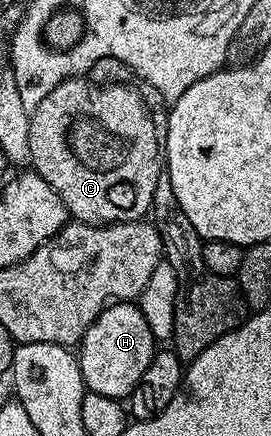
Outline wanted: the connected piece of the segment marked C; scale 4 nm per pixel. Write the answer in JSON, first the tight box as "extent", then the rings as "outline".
{"extent":[29,78,163,224],"outline":[[[88,78],[64,80],[62,84],[55,86],[55,90],[51,90],[51,94],[47,94],[47,98],[43,98],[43,102],[39,102],[39,106],[35,106],[35,110],[29,117],[31,126],[29,159],[32,171],[38,172],[47,182],[47,186],[51,186],[51,190],[55,190],[55,194],[59,194],[59,198],[63,198],[65,209],[69,211],[70,217],[83,224],[122,224],[142,219],[153,207],[155,186],[159,182],[159,174],[163,171],[163,140],[149,113],[149,108],[145,105],[141,93],[136,87],[128,88],[127,85],[121,83],[94,82]]]}

